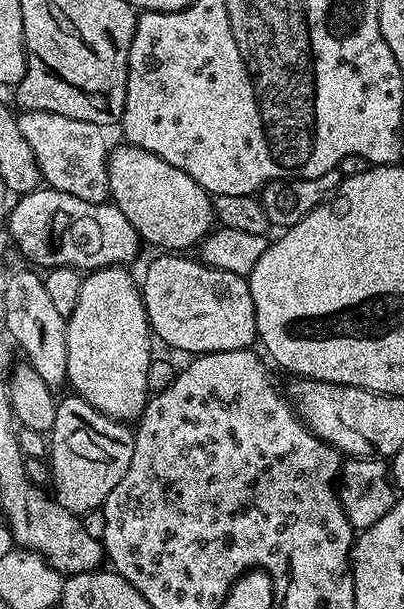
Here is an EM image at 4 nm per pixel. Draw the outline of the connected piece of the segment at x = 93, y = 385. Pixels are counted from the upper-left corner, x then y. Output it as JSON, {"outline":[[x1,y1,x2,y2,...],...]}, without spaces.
{"outline":[[122,265,88,272,81,281,79,301,75,301,75,309,67,316,65,325,68,386,107,417,122,421,140,419,143,409,149,404,151,392,147,385,147,369,155,358,145,300,141,298,138,280,133,280,129,270,128,266]]}

